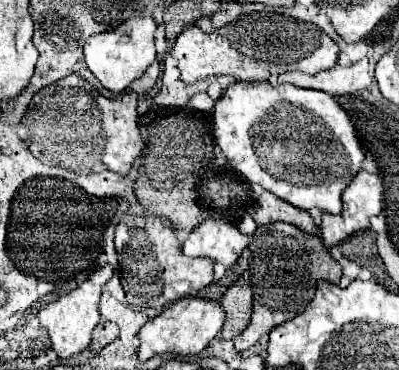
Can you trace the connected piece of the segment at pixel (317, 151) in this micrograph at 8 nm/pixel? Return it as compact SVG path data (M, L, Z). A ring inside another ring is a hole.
M236 82L236 84L232 84L224 92L224 96L216 102L216 108L214 108L214 136L216 136L216 142L218 142L220 150L228 158L230 166L234 168L234 172L238 172L244 180L248 180L250 184L260 184L264 190L276 194L278 198L290 202L296 208L302 208L302 210L318 208L320 212L328 212L328 214L340 214L342 212L342 192L344 192L346 184L350 184L350 180L360 172L366 154L370 154L370 150L360 144L360 134L356 130L356 124L352 124L352 118L346 114L344 108L340 108L340 104L330 94L326 94L322 90L298 88L298 86L292 86L292 84L282 84L282 86L270 86L268 82L256 82L256 84Z

